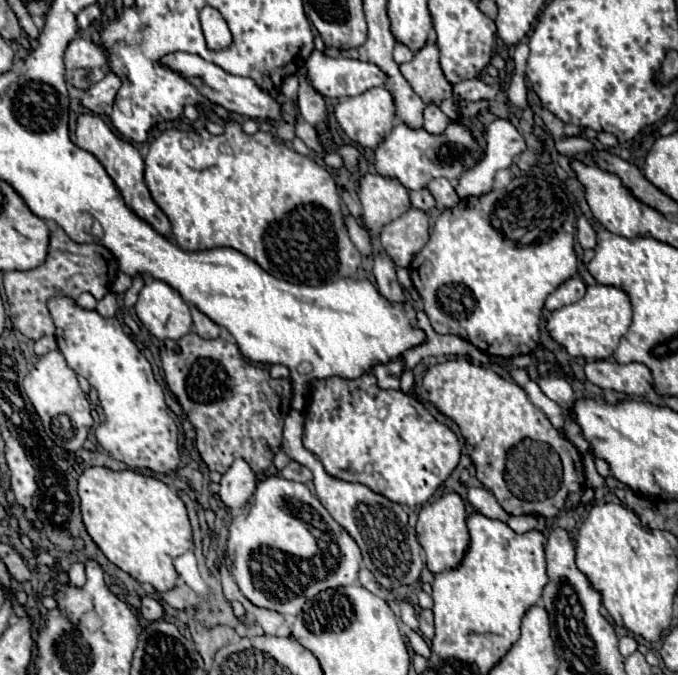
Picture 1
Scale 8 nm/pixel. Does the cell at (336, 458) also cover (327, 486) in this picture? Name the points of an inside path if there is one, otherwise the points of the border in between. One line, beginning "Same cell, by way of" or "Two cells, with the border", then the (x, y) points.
Two cells, with the border (302, 439), (304, 448), (314, 454), (315, 457), (318, 457), (324, 470), (330, 476), (344, 482), (363, 484), (369, 488)

